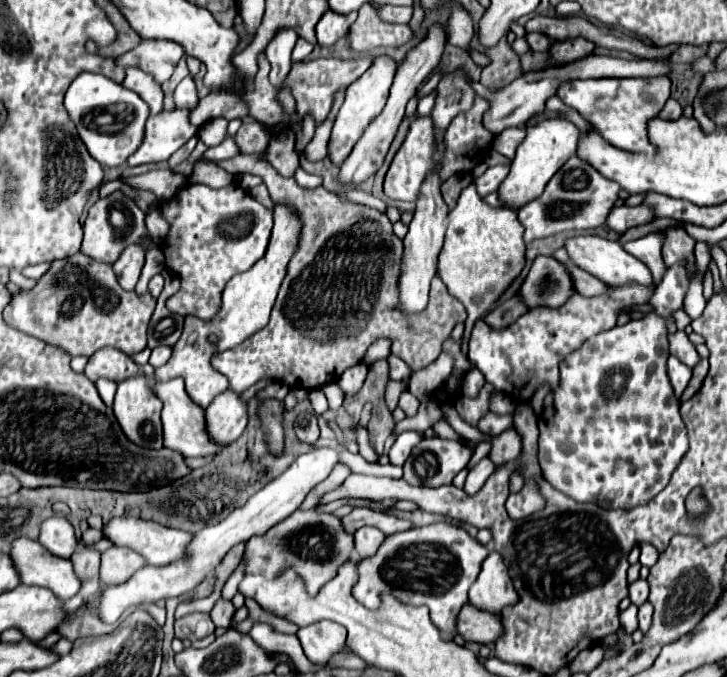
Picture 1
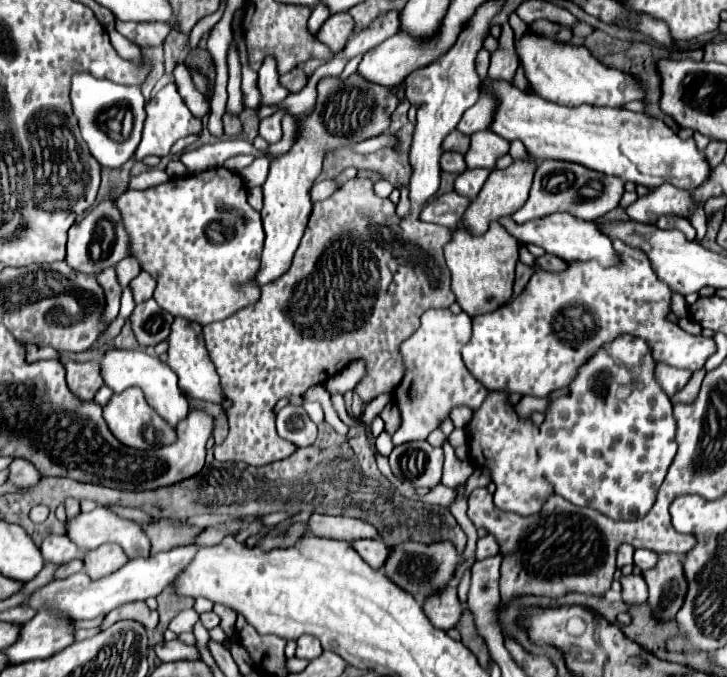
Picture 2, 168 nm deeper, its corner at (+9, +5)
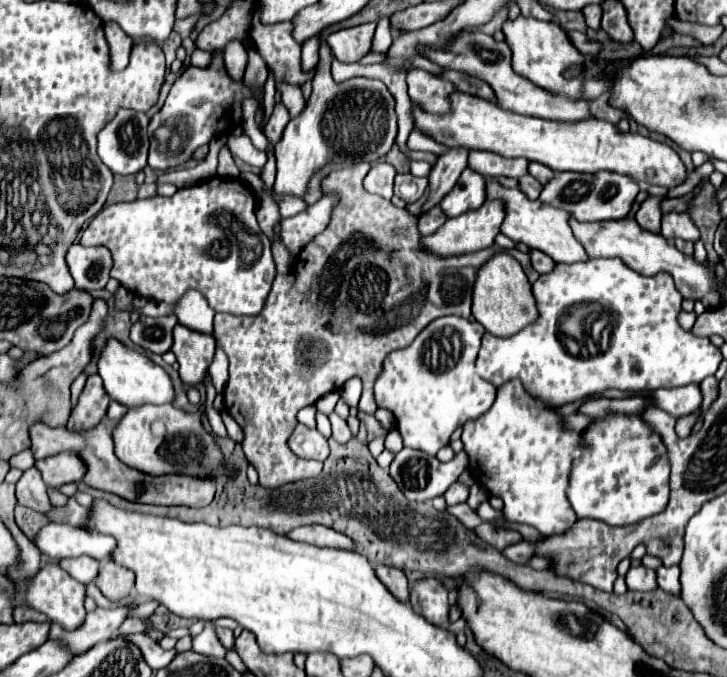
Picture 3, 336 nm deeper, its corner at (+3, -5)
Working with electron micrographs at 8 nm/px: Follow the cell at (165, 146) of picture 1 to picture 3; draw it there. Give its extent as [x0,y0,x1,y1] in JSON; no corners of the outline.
[149,52,251,170]

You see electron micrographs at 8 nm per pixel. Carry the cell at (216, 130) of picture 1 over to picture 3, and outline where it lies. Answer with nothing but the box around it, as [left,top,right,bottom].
[217,146,239,178]

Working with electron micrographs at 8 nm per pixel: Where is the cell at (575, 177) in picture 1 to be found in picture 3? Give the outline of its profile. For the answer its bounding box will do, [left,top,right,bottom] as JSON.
[539,172,639,222]

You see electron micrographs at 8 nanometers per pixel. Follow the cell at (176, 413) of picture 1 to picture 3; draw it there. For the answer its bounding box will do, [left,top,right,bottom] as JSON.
[99,340,175,408]

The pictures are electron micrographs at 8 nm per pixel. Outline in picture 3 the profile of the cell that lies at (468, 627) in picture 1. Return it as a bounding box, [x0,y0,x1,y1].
[411,578,449,626]

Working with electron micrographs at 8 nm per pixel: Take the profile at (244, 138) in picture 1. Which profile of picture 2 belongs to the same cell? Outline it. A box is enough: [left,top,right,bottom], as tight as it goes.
[223,114,241,136]

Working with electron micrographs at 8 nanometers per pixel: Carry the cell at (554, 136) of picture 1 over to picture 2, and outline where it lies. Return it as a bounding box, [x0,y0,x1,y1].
[461,160,537,234]

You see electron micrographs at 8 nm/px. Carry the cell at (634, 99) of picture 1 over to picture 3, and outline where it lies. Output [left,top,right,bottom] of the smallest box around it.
[503,16,591,100]

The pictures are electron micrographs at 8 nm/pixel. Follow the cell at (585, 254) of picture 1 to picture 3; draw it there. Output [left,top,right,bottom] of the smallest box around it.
[487,178,589,264]

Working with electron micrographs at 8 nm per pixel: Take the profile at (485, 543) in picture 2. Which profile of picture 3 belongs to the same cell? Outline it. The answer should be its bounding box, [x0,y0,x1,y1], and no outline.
[501,540,533,564]

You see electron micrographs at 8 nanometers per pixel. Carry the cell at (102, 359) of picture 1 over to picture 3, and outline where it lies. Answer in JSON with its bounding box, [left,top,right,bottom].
[67,374,109,430]

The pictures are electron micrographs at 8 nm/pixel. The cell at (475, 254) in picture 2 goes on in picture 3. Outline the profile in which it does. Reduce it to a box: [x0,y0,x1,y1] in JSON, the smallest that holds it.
[473,252,535,336]

